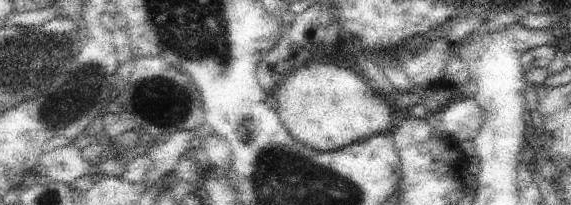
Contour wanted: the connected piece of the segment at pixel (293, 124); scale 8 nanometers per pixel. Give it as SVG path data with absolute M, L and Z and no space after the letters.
M315 60L289 73L275 89L275 112L299 142L315 150L334 151L395 128L391 124L394 120L388 98L375 91L372 84L351 68Z

